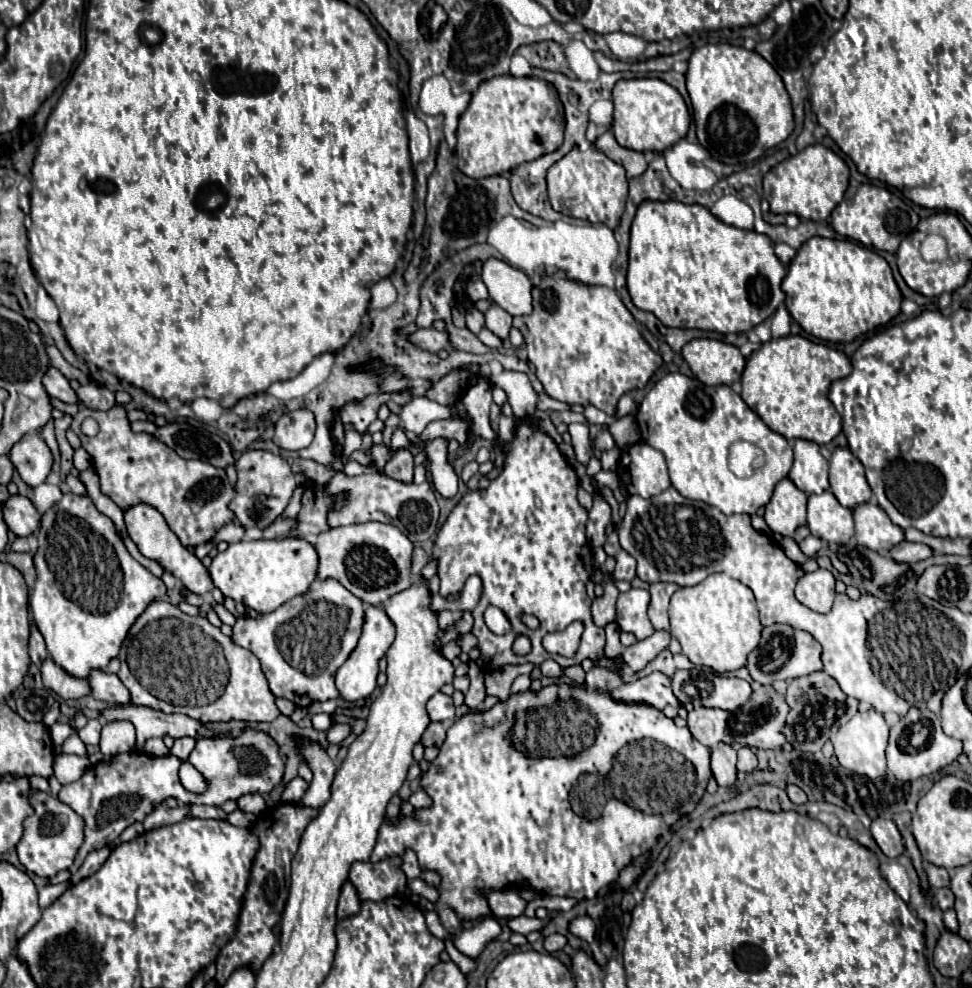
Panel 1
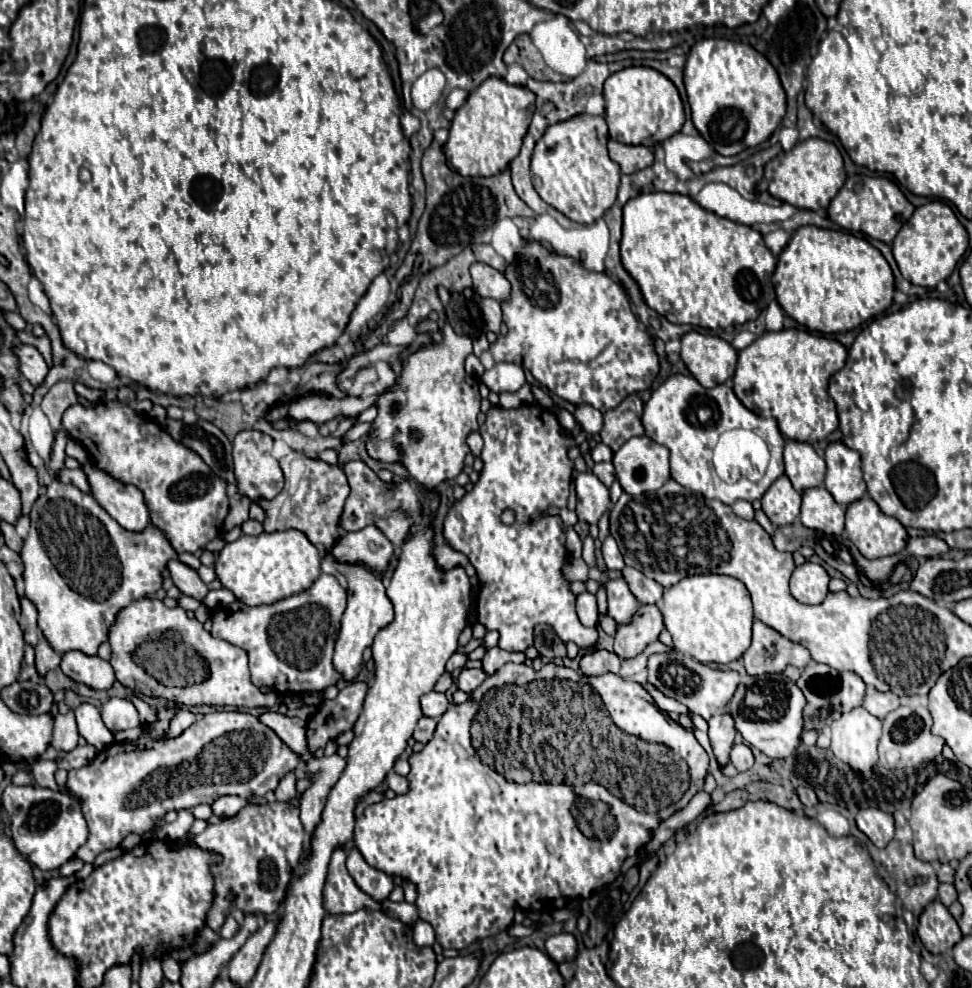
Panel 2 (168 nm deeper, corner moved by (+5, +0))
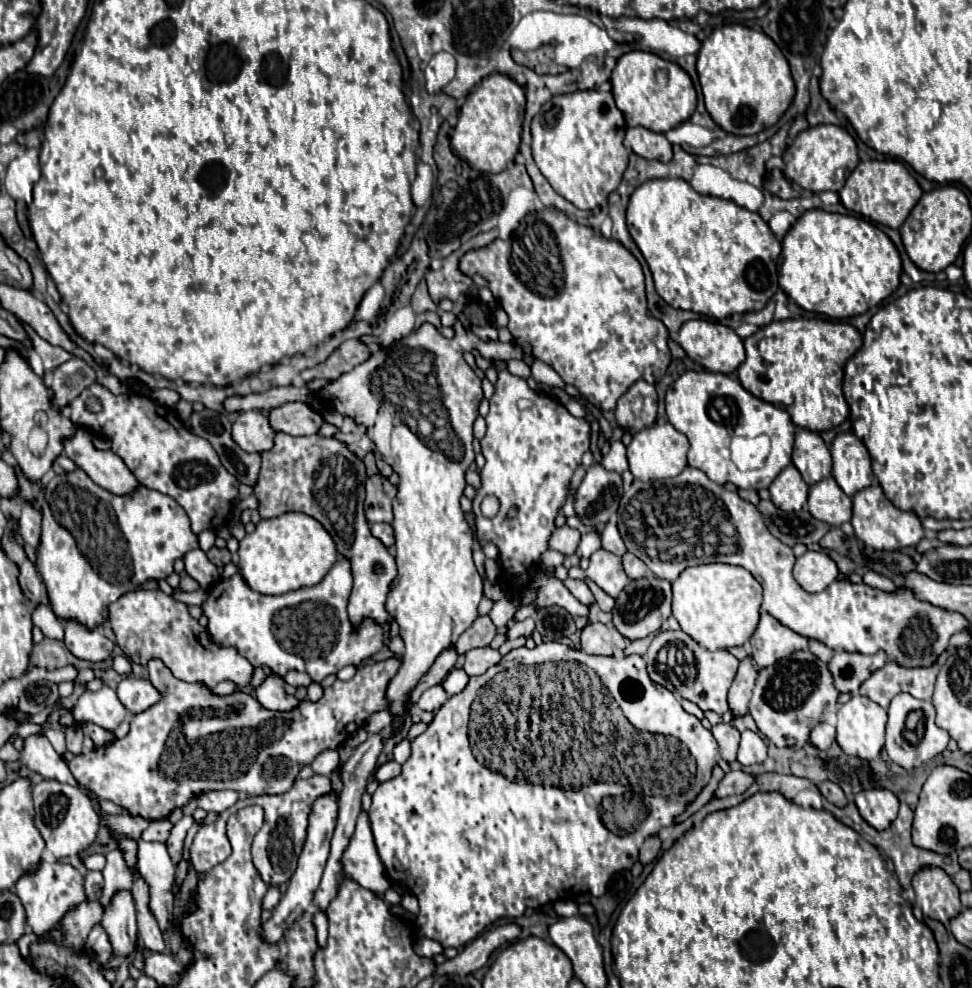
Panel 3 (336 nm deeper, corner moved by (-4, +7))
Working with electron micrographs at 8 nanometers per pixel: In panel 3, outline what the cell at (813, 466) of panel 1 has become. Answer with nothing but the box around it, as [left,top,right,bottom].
[793,429,833,485]

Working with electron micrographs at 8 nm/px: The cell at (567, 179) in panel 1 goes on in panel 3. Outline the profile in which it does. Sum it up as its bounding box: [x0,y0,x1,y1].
[531,91,629,211]

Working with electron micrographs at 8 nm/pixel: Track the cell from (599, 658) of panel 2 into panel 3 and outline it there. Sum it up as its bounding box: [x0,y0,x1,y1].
[581,623,625,655]

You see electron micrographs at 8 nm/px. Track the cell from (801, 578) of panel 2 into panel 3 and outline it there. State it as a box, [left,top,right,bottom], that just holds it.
[793,551,839,593]

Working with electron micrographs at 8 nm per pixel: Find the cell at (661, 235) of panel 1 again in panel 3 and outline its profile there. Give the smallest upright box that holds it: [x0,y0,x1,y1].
[627,179,781,319]

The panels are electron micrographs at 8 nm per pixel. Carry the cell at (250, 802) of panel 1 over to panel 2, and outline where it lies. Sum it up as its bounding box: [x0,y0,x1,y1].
[212,796,248,816]

